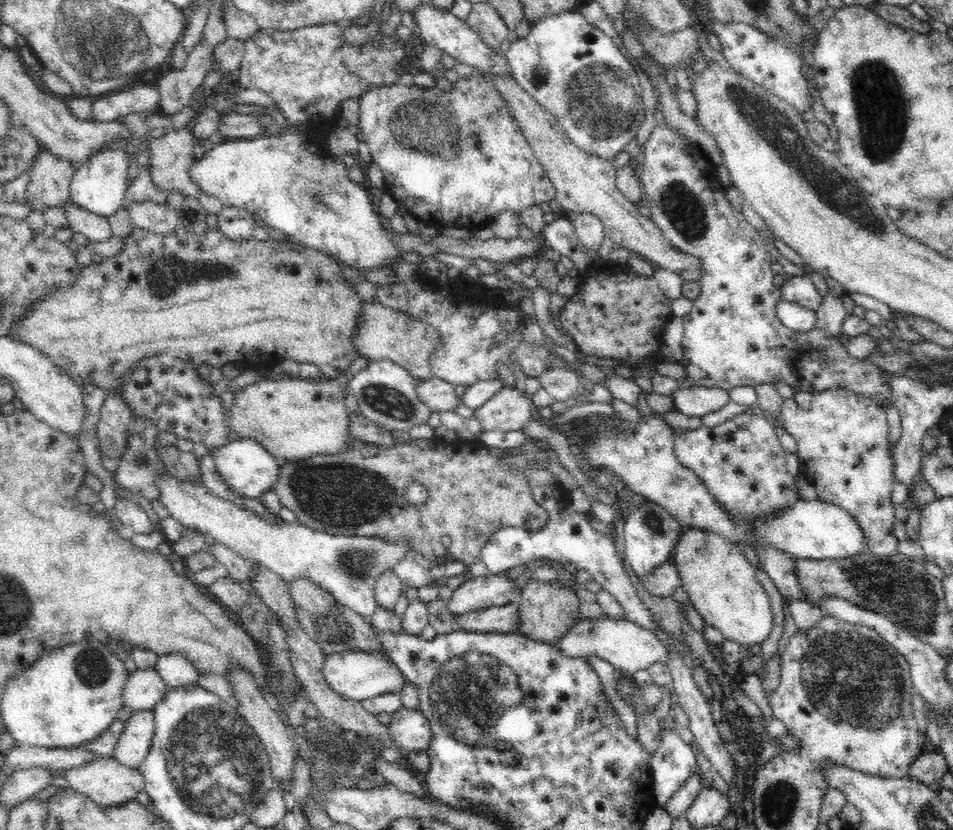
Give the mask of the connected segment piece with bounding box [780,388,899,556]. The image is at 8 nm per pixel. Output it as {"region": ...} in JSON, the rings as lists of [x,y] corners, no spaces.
{"region":[[[830,388],[812,397],[809,410],[799,407],[793,396],[786,398],[782,406],[780,406],[780,418],[783,420],[784,429],[786,429],[786,431],[794,437],[796,443],[798,443],[798,446],[796,446],[796,449],[798,449],[796,456],[801,464],[800,475],[814,486],[817,498],[825,503],[840,505],[840,507],[847,509],[847,511],[851,513],[851,516],[859,522],[860,528],[862,528],[865,533],[868,553],[872,553],[876,556],[896,555],[898,553],[899,540],[896,539],[896,536],[893,534],[893,524],[896,519],[894,503],[892,503],[892,499],[890,499],[892,486],[895,481],[893,473],[894,460],[892,457],[892,449],[890,449],[888,443],[888,432],[890,432],[890,428],[888,427],[888,421],[886,421],[886,413],[882,412],[876,403],[873,403],[870,399],[866,399],[865,396],[857,395],[855,392],[848,392],[848,390],[843,388]]]}

